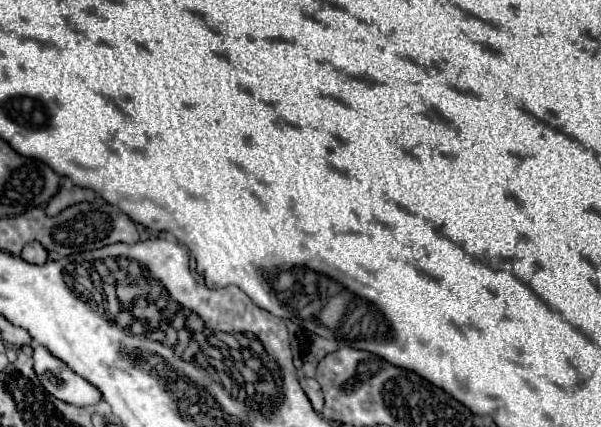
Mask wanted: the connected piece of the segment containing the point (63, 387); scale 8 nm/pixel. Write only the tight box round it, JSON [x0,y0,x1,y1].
[34,345,102,407]

